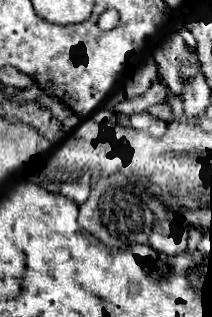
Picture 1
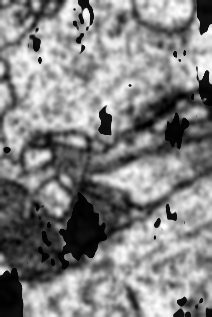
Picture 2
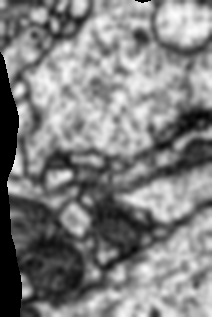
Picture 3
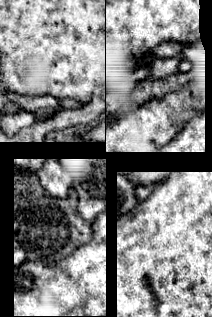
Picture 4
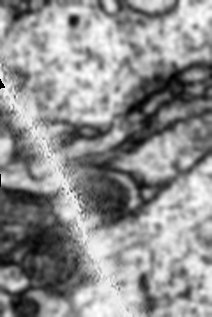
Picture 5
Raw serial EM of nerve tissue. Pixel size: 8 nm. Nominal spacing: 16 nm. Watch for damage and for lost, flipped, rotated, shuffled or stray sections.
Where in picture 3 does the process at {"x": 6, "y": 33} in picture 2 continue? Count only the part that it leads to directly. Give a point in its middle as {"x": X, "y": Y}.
{"x": 24, "y": 50}

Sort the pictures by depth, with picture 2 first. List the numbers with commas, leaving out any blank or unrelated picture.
2, 3, 4, 5, 1

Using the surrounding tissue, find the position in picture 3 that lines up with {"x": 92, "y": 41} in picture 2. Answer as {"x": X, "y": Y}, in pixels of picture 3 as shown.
{"x": 112, "y": 61}

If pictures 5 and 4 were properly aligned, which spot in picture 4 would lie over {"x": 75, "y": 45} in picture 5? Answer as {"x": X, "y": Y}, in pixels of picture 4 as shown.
{"x": 50, "y": 18}

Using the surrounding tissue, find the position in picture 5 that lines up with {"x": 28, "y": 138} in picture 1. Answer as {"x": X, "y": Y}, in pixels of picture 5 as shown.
{"x": 182, "y": 128}

